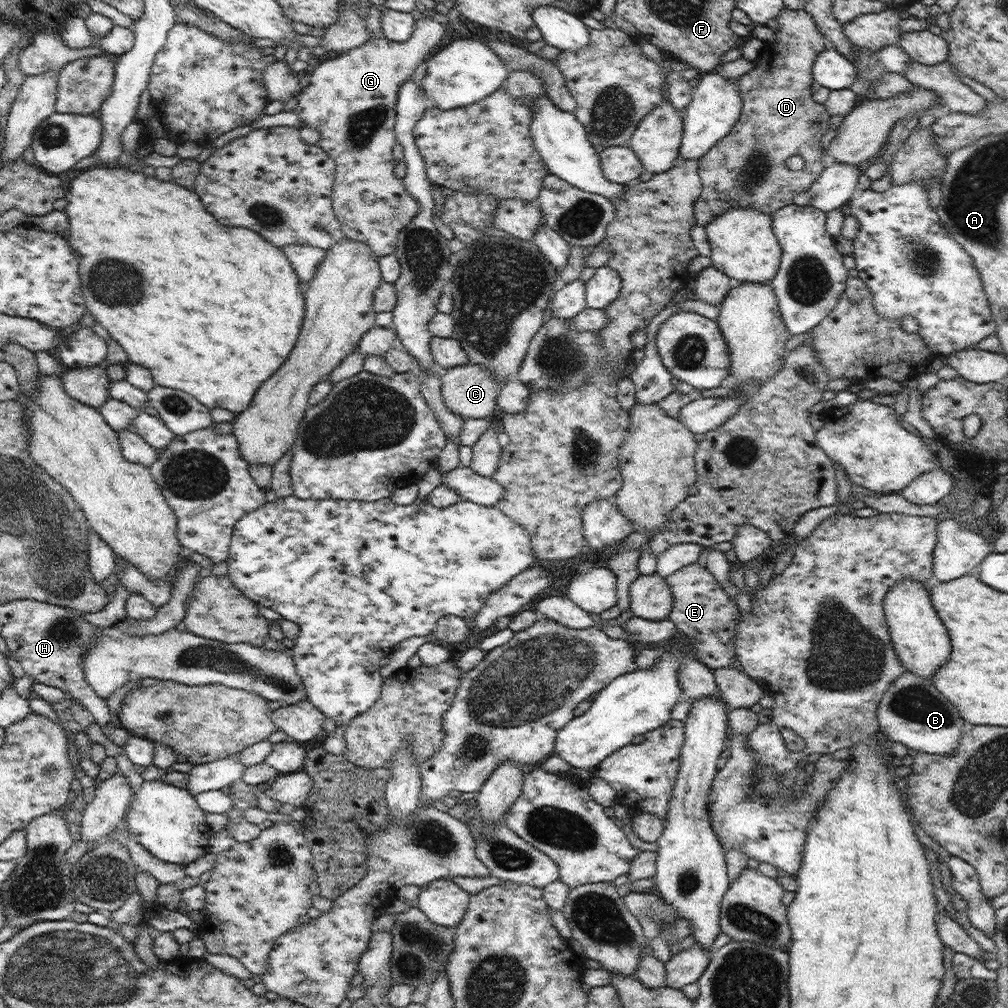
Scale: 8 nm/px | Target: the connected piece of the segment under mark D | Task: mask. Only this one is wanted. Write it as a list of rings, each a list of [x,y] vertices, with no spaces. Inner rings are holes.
[[[784,8],[775,20],[778,23],[776,40],[764,43],[761,54],[755,61],[756,67],[735,79],[743,100],[739,119],[722,140],[698,159],[698,174],[703,190],[694,203],[694,210],[697,224],[704,228],[717,216],[738,207],[751,207],[771,215],[774,211],[793,204],[794,198],[801,192],[808,191],[825,170],[821,160],[824,149],[821,140],[830,127],[831,116],[822,103],[812,99],[810,86],[813,82],[814,61],[829,45],[825,36],[817,29],[812,15],[803,8]],[[792,156],[804,159],[802,170],[794,172],[786,166],[786,160]]]

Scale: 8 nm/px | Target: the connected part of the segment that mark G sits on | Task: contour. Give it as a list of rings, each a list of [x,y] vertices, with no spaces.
[[[425,16],[415,21],[415,29],[406,42],[393,42],[383,36],[370,37],[362,46],[351,48],[343,55],[325,57],[318,67],[308,71],[310,84],[298,94],[298,104],[294,110],[300,117],[300,128],[297,129],[304,126],[316,128],[321,136],[317,144],[336,164],[332,208],[341,230],[348,239],[370,246],[378,260],[395,252],[398,235],[408,227],[420,208],[418,201],[406,191],[403,180],[394,173],[397,164],[393,148],[397,143],[395,120],[398,91],[407,78],[413,79],[417,66],[430,56],[430,50],[440,42],[445,27]]]

